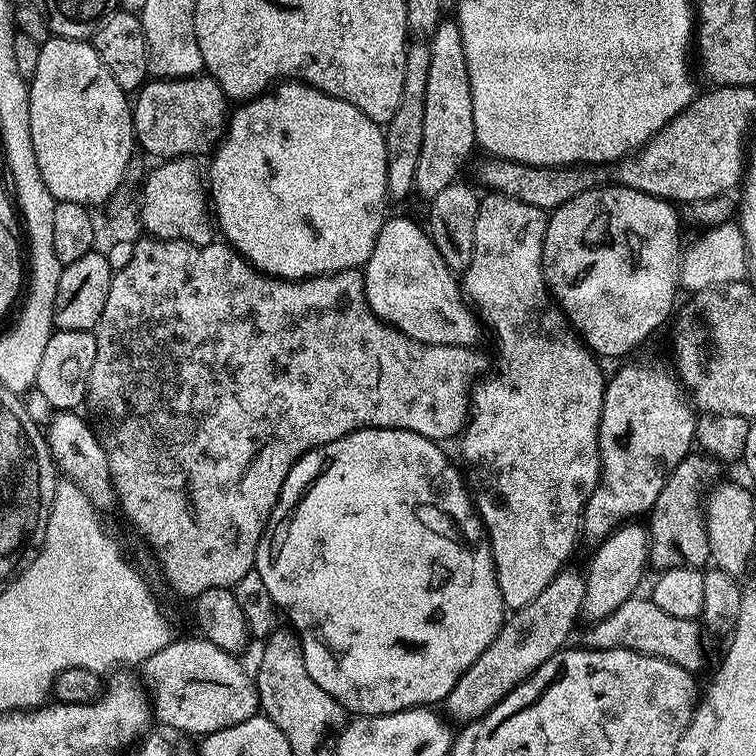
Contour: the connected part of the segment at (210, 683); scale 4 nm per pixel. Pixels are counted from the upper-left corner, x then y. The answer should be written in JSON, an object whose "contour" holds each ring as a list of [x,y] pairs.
{"contour":[[[193,634],[185,640],[173,639],[158,654],[150,654],[142,666],[144,680],[142,687],[150,701],[150,712],[156,716],[168,728],[176,732],[189,732],[195,738],[203,738],[214,734],[218,730],[226,730],[230,726],[238,726],[238,722],[246,722],[251,716],[260,712],[260,699],[256,689],[256,681],[253,673],[248,672],[239,664],[233,653],[214,646],[214,642]]]}

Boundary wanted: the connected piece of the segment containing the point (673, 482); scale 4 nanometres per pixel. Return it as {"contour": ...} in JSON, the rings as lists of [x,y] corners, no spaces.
{"contour":[[[699,450],[682,458],[682,462],[674,466],[670,478],[662,486],[662,494],[658,494],[658,502],[654,502],[646,520],[650,539],[648,554],[653,569],[685,566],[703,569],[709,563],[712,551],[708,545],[706,497],[721,479],[720,468],[721,461],[713,460],[711,456]]]}

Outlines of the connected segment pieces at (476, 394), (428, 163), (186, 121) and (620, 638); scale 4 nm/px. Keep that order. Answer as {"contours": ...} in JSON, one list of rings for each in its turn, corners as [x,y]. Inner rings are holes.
{"contours":[[[[500,192],[485,195],[478,206],[478,218],[474,218],[474,258],[470,266],[462,274],[462,291],[470,301],[471,307],[478,313],[483,327],[492,331],[496,339],[496,369],[492,376],[485,380],[477,379],[470,392],[470,411],[468,423],[459,437],[460,452],[468,463],[466,468],[466,484],[470,489],[473,505],[477,516],[484,524],[488,534],[488,545],[492,551],[492,562],[496,567],[498,590],[502,590],[502,602],[505,609],[515,610],[534,602],[556,575],[564,571],[576,543],[580,540],[580,532],[584,528],[584,507],[594,494],[596,484],[600,481],[600,419],[604,405],[604,386],[606,372],[600,369],[601,361],[597,359],[591,348],[580,339],[575,328],[568,323],[567,316],[560,311],[560,305],[548,291],[548,283],[544,280],[544,239],[548,216],[545,209],[538,206],[526,206],[526,202],[518,202]]],[[[441,19],[440,25],[434,30],[432,39],[428,41],[430,46],[430,68],[426,74],[426,96],[424,98],[424,113],[422,114],[422,150],[418,154],[418,170],[416,171],[415,191],[421,192],[425,198],[431,198],[442,194],[442,190],[446,190],[446,186],[457,183],[460,171],[464,168],[464,163],[472,156],[472,151],[477,151],[478,145],[476,142],[476,131],[474,130],[474,110],[472,109],[472,95],[470,94],[470,78],[466,70],[466,54],[462,50],[462,34],[460,33],[459,23],[455,19]]],[[[207,74],[184,76],[180,80],[152,78],[135,93],[132,104],[132,130],[136,133],[136,143],[152,156],[160,156],[161,161],[172,160],[175,156],[199,157],[200,152],[211,153],[215,149],[226,127],[226,97],[218,82]]],[[[637,594],[622,602],[618,610],[606,614],[600,620],[592,620],[584,632],[583,647],[594,650],[614,650],[625,648],[631,652],[641,652],[647,656],[657,656],[666,662],[674,662],[693,674],[699,673],[704,664],[703,646],[700,642],[702,628],[696,620],[674,618],[664,610],[658,610],[650,598]]]]}

